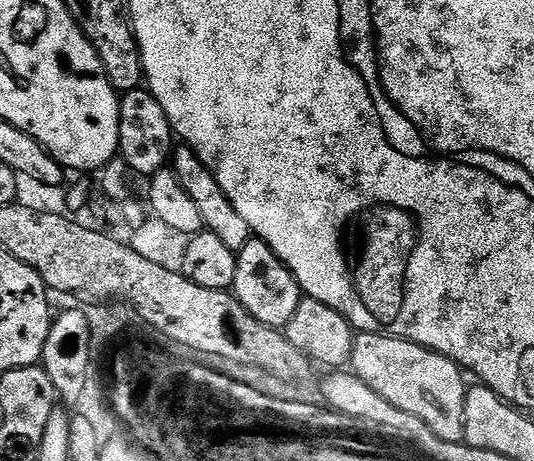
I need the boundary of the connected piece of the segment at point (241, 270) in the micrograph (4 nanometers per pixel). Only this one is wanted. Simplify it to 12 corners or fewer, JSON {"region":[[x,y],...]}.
{"region":[[263,240],[236,253],[234,297],[285,329],[304,295]]}

